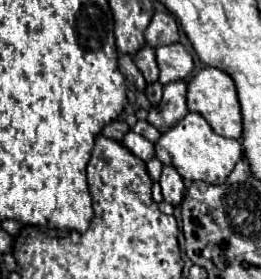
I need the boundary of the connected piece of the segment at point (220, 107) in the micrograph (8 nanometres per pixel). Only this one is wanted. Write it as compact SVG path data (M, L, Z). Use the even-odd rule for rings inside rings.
M205 67L201 69L191 81L189 81L189 91L187 91L187 107L189 111L201 113L207 123L213 127L215 133L229 137L229 139L241 139L243 133L243 119L241 119L241 107L235 91L233 79L215 67Z

